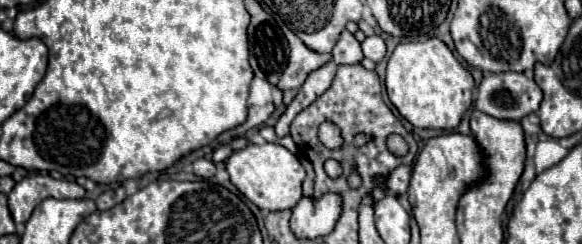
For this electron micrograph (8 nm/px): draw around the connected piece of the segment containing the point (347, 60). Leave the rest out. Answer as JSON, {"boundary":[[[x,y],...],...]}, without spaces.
{"boundary":[[[347,30],[339,36],[337,46],[333,48],[333,62],[335,64],[359,64],[363,60],[361,44],[355,40],[353,34]]]}

